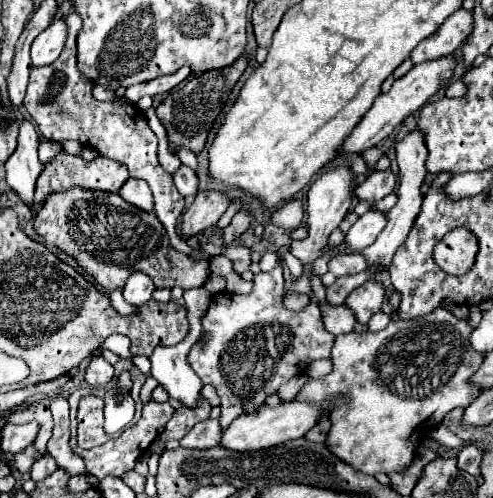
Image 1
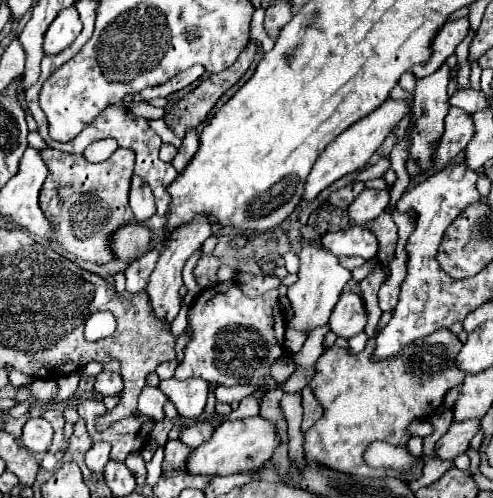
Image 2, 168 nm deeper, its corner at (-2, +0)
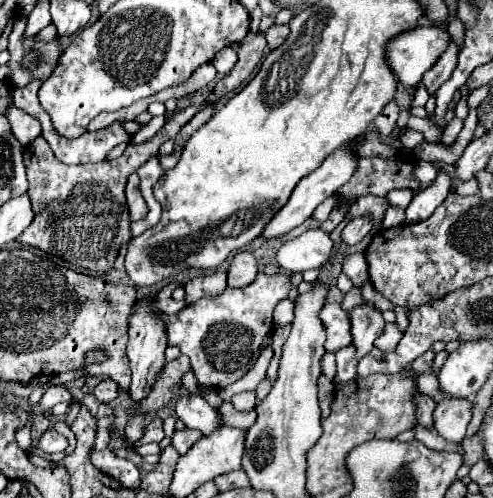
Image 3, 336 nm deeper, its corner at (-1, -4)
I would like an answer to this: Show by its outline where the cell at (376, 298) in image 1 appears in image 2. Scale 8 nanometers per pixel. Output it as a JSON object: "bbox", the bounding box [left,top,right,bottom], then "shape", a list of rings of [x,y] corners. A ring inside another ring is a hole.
{"bbox":[329,293,367,339],"shape":[[[343,293],[331,313],[329,325],[331,331],[339,337],[351,339],[353,335],[361,333],[367,325],[367,315],[363,313],[363,297],[359,293]]]}

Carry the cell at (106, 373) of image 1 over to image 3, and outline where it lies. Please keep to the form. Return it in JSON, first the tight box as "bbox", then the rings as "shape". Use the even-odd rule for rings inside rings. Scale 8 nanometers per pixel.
{"bbox":[92,379,118,403],"shape":[[[104,379],[96,385],[96,389],[92,393],[100,403],[112,403],[118,397],[118,383],[112,379]]]}

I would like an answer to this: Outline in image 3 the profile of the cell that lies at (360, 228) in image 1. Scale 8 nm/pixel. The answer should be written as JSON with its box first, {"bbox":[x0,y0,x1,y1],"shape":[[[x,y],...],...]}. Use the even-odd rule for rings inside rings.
{"bbox":[276,229,332,273],"shape":[[[310,229],[300,237],[286,241],[276,253],[276,265],[286,273],[302,273],[322,267],[328,261],[332,239],[322,229]]]}

